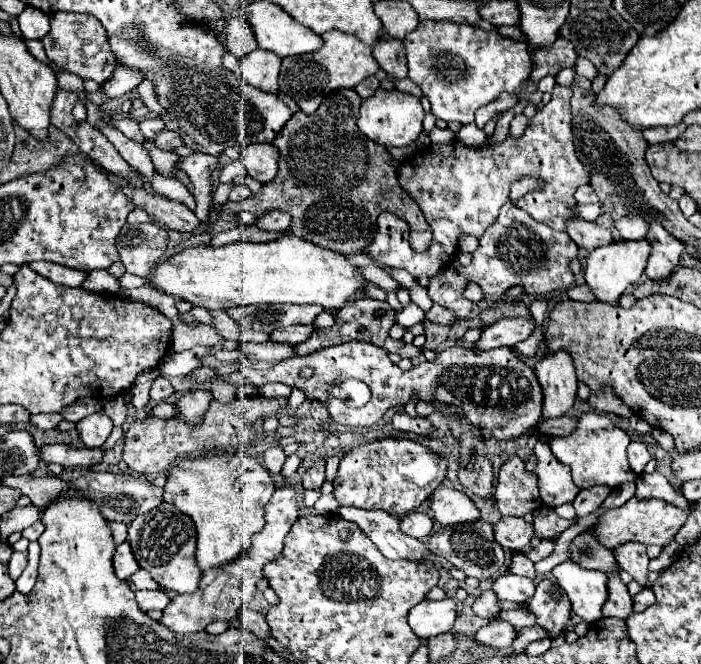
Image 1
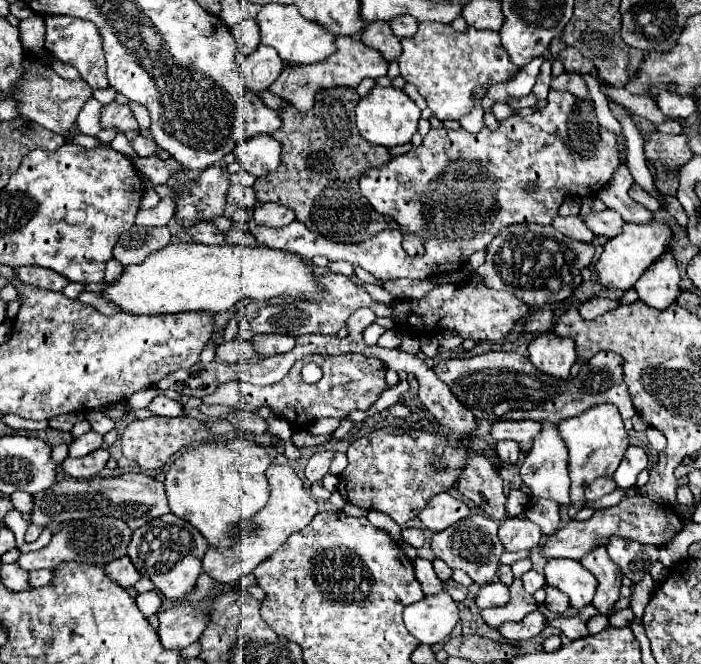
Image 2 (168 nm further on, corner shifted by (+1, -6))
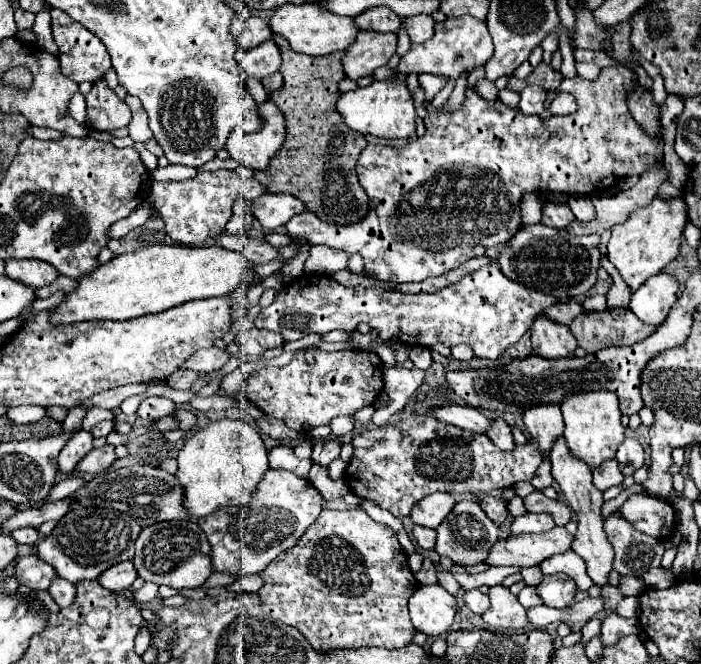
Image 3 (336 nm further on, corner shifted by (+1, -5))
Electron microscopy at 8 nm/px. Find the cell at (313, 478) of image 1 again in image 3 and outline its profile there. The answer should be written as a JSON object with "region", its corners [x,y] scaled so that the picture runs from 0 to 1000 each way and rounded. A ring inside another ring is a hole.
{"region":[[[461,661],[461,664],[452,664],[449,673],[447,673],[447,694],[466,703],[475,691],[484,688],[484,679],[486,679],[486,667],[481,661]]]}

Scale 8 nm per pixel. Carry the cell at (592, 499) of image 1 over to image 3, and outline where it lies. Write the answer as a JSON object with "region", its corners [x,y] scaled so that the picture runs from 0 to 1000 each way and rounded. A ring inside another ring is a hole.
{"region":[[[880,691],[860,694],[860,697],[846,709],[846,727],[849,727],[849,733],[857,736],[857,739],[863,739],[863,736],[869,736],[869,733],[874,733],[874,730],[889,727],[889,721],[892,721],[892,718],[889,718],[889,712],[886,712],[886,706],[883,706]]]}

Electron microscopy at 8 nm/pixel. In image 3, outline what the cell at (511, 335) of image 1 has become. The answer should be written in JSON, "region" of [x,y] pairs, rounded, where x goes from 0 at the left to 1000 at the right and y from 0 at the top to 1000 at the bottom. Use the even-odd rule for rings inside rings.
{"region":[[[803,453],[803,456],[795,456],[795,459],[783,462],[783,465],[777,465],[775,474],[783,477],[783,480],[789,480],[789,483],[795,483],[795,486],[812,489],[832,468],[835,468],[832,459],[826,459],[820,453]]]}

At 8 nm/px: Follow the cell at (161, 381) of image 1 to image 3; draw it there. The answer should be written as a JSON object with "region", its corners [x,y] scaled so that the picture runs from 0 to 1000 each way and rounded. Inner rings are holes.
{"region":[[[210,598],[201,604],[198,616],[195,616],[195,625],[201,631],[213,631],[213,634],[221,634],[221,631],[230,631],[230,628],[238,628],[244,625],[250,616],[250,607],[244,601],[233,601],[233,598]]]}

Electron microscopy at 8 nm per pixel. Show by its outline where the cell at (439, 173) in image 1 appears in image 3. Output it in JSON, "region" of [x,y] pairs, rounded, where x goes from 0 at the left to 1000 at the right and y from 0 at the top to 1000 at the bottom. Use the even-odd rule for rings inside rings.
{"region":[[[889,98],[857,104],[854,116],[846,122],[829,116],[803,119],[792,137],[780,140],[777,161],[786,158],[795,140],[806,137],[820,146],[823,167],[817,173],[786,173],[783,179],[746,173],[740,164],[729,164],[712,149],[695,152],[683,146],[678,134],[663,134],[658,164],[629,164],[603,179],[609,194],[603,206],[575,221],[526,215],[518,224],[509,255],[529,255],[529,315],[518,333],[504,339],[469,339],[449,321],[435,318],[409,336],[409,348],[421,360],[438,357],[444,369],[458,366],[489,375],[498,384],[512,381],[521,390],[521,405],[544,423],[581,426],[638,411],[675,387],[692,384],[698,372],[712,369],[738,351],[743,336],[740,303],[749,288],[772,291],[780,288],[780,282],[795,282],[795,288],[809,294],[854,294],[869,288],[886,270],[917,264],[923,255],[943,245],[946,209],[929,206],[903,179],[894,161],[897,140],[909,137],[903,122],[906,110]]]}

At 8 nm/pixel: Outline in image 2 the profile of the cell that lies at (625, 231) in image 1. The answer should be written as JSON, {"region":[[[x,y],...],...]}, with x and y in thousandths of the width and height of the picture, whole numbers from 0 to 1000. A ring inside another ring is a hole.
{"region":[[[860,316],[854,322],[837,322],[832,331],[852,355],[863,355],[863,358],[877,358],[880,352],[886,352],[886,346],[892,340],[886,322],[877,316]]]}

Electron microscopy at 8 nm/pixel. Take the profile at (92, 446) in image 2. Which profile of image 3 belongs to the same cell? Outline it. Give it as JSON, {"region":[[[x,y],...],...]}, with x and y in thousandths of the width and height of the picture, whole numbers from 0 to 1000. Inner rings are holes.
{"region":[[[110,649],[98,667],[90,673],[90,679],[84,682],[84,709],[87,712],[101,712],[107,706],[107,700],[133,676],[133,655],[127,655],[127,649]]]}

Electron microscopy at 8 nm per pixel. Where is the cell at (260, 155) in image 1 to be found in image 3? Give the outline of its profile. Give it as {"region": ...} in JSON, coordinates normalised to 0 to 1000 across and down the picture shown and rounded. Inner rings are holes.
{"region":[[[381,149],[367,164],[372,167],[375,191],[364,200],[347,200],[335,194],[332,200],[327,200],[327,212],[321,218],[321,224],[341,245],[364,258],[378,255],[389,230],[395,230],[395,224],[407,212],[407,179],[404,170],[389,158],[389,152]]]}

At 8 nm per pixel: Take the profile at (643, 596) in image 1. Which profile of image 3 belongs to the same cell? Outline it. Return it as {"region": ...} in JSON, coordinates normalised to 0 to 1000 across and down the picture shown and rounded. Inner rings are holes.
{"region":[[[872,923],[857,941],[857,968],[860,971],[877,971],[886,959],[903,956],[909,950],[912,950],[909,932],[892,932],[880,923]]]}

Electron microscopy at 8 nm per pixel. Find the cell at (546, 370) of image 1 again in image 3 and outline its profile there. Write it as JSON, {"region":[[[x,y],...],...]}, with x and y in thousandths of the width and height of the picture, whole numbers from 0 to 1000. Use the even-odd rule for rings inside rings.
{"region":[[[766,474],[766,480],[760,483],[757,517],[760,532],[777,541],[812,538],[823,523],[823,514],[812,492],[795,489],[792,483],[783,483],[777,474]]]}

